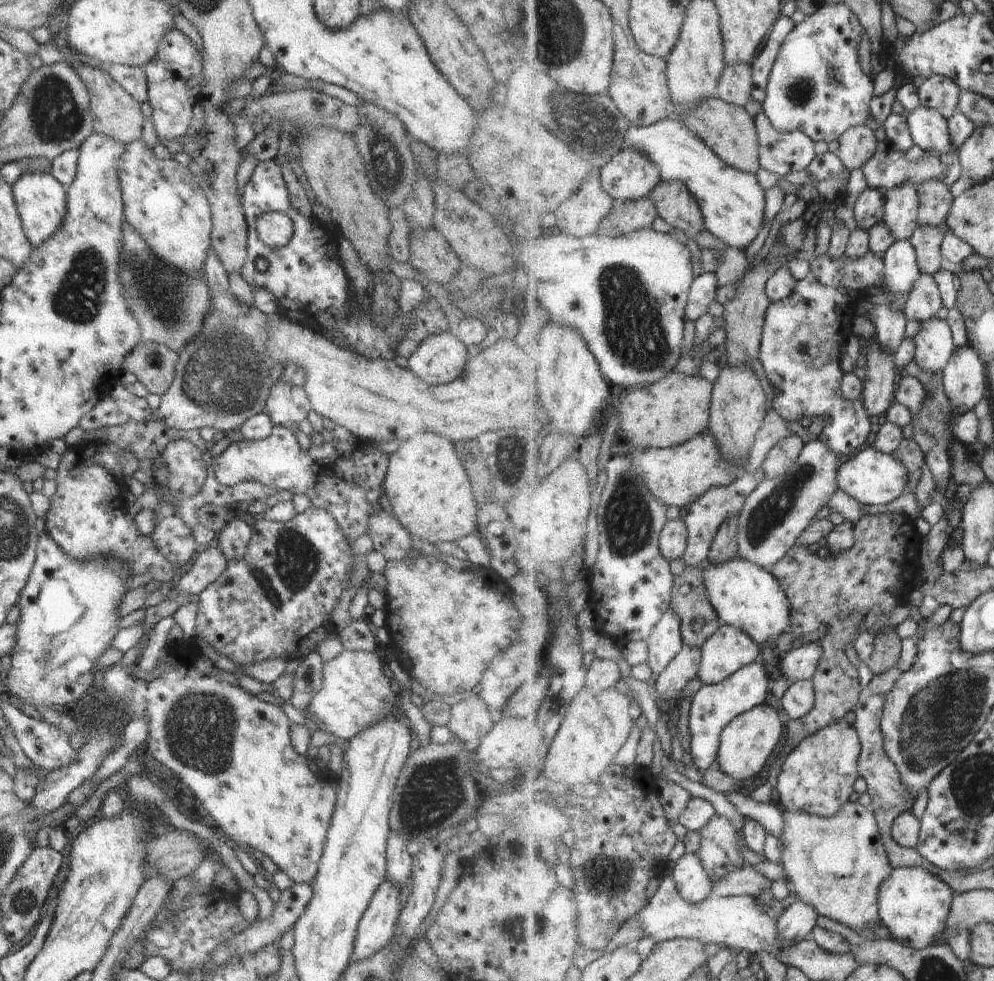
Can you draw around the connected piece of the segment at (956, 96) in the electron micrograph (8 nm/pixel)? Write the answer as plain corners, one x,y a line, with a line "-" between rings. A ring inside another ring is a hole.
932,76
917,91
923,106
942,112
948,120
959,110
961,89
952,78

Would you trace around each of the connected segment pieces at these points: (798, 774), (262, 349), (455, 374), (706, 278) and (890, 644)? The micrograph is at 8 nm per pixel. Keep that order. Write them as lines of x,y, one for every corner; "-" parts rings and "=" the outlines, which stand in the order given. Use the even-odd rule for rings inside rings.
840,720
828,728
822,728
820,732
806,738
783,764
776,787
780,793
779,804
785,810
800,810
826,818
836,817
850,802
861,778
862,755
863,741
848,720
=
210,248
204,262
204,276
208,282
208,288
212,292
212,308
204,316
202,332
192,342
184,344
178,356
174,372
174,380
168,391
161,397
160,407
155,410
154,420
164,422
166,426
180,430
180,432
211,427
222,435
236,431
240,426
266,409
266,402
273,388
270,374
272,374
272,362
266,352
270,342
270,318
258,308
246,308
240,302
232,298
228,275
222,267
222,262
=
438,332
421,340
406,368
428,385
442,385
460,379
470,357
456,336
=
716,272
703,273
695,280
691,289
689,306
687,309
688,319
696,322
705,314
710,313
713,302
718,302
718,276
=
888,630
877,636
875,656
867,662
875,675
890,672
902,658
902,638
897,630

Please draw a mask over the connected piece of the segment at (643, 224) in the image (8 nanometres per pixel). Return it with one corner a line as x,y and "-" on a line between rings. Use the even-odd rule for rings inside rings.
651,196
642,200
615,200
616,208
612,214
600,224
598,235
604,237
618,238
620,236
632,235
632,232
652,228
659,214
658,206

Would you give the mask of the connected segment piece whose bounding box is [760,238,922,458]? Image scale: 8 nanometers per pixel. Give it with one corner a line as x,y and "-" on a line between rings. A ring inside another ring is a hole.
911,238
896,242
893,248
888,250
885,257
874,252
868,252
860,260
852,260
850,256
832,258
829,253
820,257
814,257
811,261
811,271
803,280
798,282
794,294
786,300
772,304
768,312
766,328
764,328
764,340
762,344
762,362
768,379
778,390
773,406
786,422
799,422
804,417
813,417
818,414
826,416
826,425
819,439
826,440
834,452
840,454
840,458
852,458
860,454
860,450
866,446
870,434
872,434
872,420
861,397
858,400
842,400
841,386
844,382
844,370
842,370
842,350
845,343
842,331
849,325
847,301
855,299
860,301
864,290
868,288
880,288
894,299
908,298
912,292
916,292
916,284
922,276
919,266
917,250

